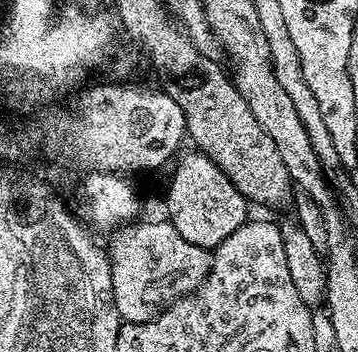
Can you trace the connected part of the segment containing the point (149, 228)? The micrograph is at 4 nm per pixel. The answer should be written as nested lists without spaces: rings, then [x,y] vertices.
[[[168,219],[141,221],[120,226],[119,308],[122,322],[134,325],[150,320],[145,301],[156,307],[196,290],[209,274],[210,250],[187,243]]]

